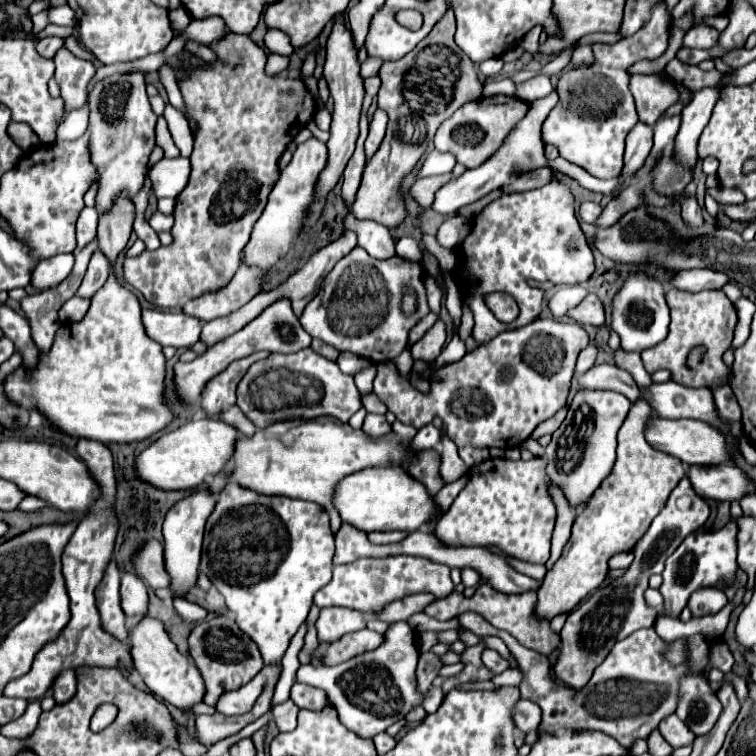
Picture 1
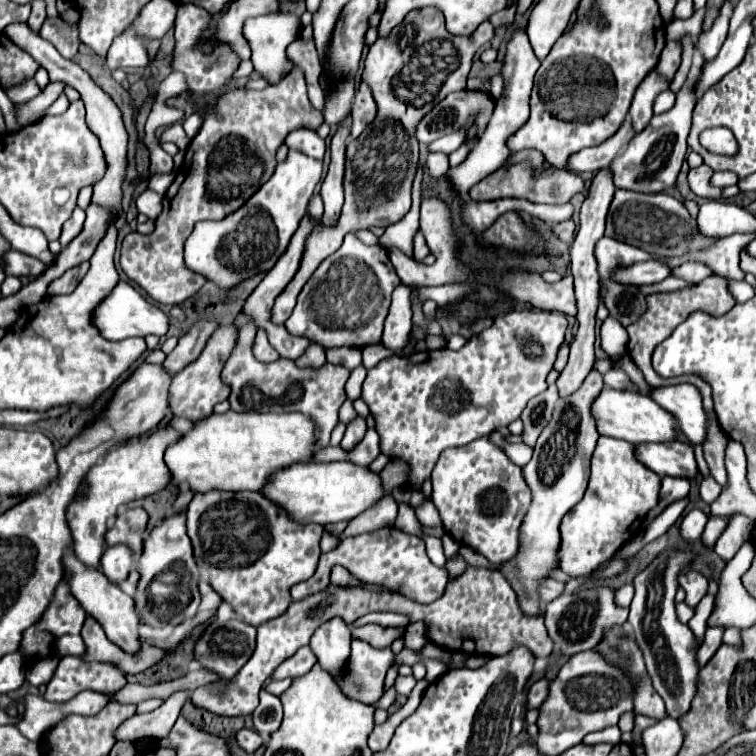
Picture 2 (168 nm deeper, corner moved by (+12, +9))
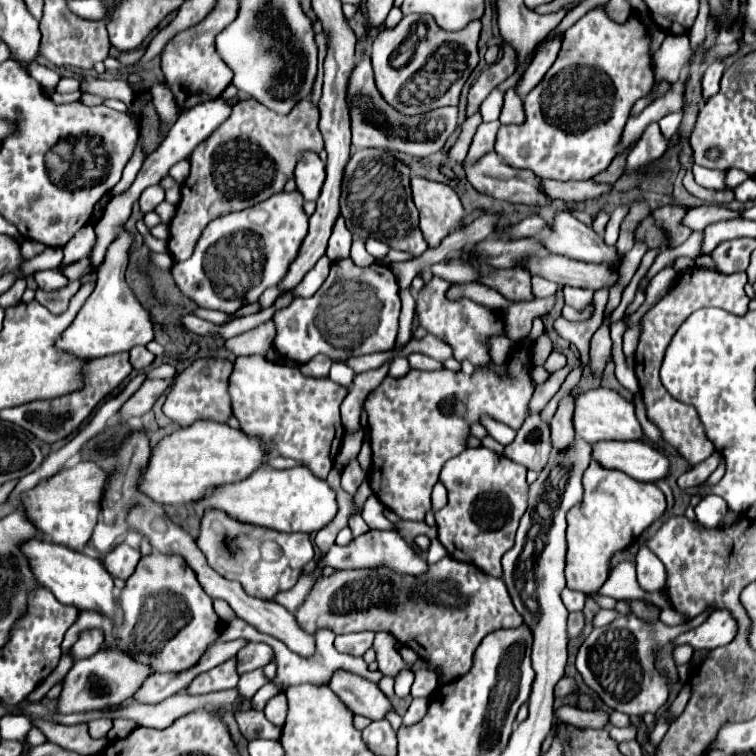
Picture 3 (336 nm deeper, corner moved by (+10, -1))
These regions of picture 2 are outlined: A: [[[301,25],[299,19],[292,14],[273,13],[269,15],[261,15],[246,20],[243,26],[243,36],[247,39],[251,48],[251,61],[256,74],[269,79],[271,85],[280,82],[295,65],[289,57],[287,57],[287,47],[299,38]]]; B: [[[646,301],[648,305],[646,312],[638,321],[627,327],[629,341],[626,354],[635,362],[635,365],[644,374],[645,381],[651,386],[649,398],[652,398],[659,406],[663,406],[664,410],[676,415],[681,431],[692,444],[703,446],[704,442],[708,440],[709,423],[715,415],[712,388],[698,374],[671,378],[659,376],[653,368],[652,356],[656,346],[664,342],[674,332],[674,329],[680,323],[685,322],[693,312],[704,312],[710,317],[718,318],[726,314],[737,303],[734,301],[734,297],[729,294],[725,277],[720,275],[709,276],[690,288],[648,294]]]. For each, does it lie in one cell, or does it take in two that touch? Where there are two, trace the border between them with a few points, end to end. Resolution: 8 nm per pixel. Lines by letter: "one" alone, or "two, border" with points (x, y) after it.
A: one
B: two, border (651, 387), (682, 382), (691, 383), (699, 392), (705, 411), (712, 416)

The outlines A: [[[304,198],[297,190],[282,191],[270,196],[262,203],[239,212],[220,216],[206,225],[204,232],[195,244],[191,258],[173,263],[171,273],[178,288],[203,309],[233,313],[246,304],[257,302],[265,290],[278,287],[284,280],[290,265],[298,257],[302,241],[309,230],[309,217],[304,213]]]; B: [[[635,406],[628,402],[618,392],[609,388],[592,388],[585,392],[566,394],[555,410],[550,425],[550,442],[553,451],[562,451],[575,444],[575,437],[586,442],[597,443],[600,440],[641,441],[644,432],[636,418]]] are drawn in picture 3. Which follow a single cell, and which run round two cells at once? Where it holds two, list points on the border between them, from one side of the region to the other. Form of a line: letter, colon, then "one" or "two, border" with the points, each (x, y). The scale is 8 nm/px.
A: one
B: two, border (575, 393), (570, 420), (575, 436)

